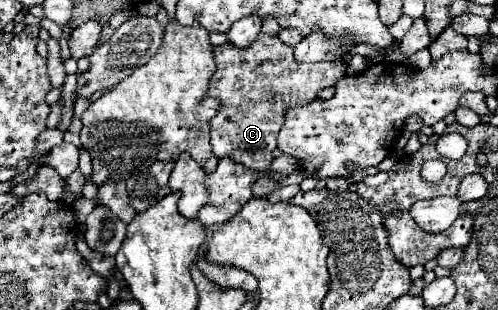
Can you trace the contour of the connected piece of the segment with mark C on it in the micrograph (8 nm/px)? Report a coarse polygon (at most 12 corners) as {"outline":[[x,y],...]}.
{"outline":[[278,36],[214,48],[212,150],[268,172],[290,108],[346,76]]}

